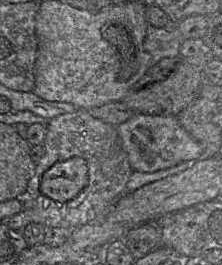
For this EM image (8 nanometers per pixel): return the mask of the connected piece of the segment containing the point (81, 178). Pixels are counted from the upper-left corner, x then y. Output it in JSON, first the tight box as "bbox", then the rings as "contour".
{"bbox":[40,157,88,202],"contour":[[[81,157],[56,162],[40,179],[41,194],[60,202],[75,198],[88,183],[88,165]]]}

